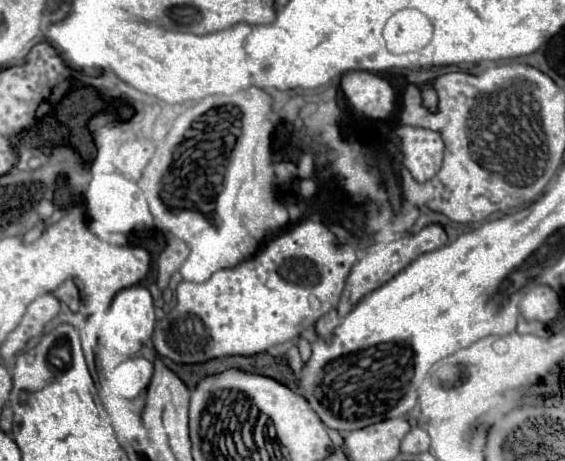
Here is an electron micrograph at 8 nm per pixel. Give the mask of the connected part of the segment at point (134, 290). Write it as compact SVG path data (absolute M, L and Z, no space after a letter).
M131 286L131 288L121 290L113 298L111 308L105 314L103 324L99 328L99 344L123 356L133 356L141 350L145 342L151 340L153 328L155 328L155 308L153 308L151 292L145 286Z

